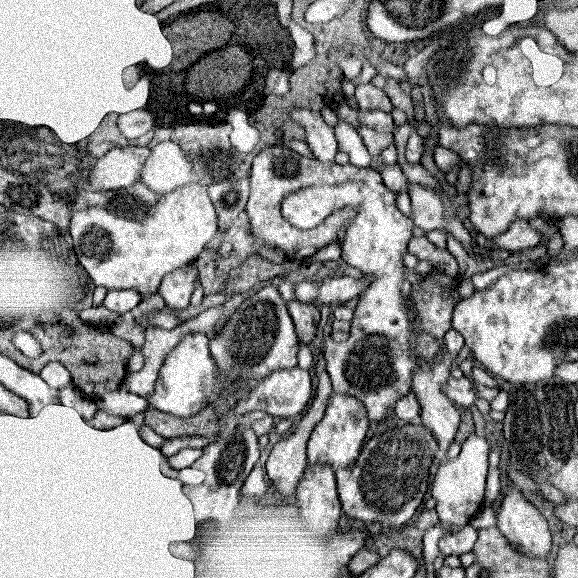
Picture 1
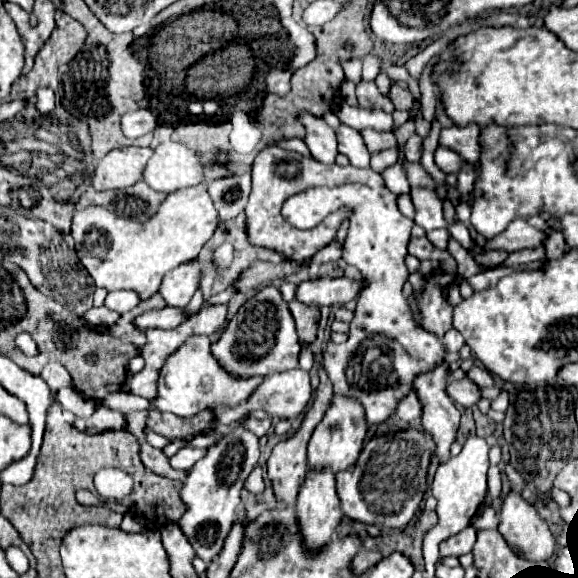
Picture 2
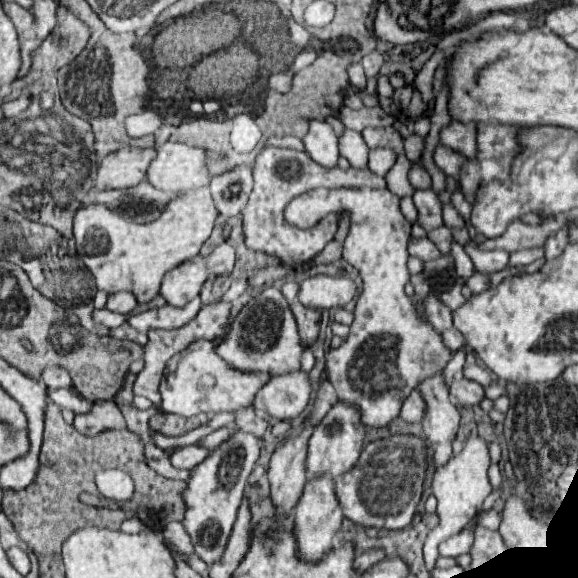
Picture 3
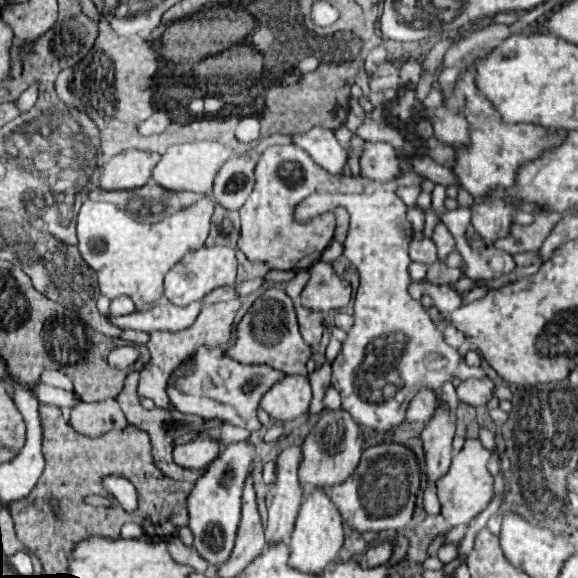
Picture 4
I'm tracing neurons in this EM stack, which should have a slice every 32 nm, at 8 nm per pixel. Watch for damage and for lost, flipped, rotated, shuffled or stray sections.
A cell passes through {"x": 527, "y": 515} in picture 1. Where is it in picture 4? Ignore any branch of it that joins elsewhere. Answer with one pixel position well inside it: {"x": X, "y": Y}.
{"x": 538, "y": 552}

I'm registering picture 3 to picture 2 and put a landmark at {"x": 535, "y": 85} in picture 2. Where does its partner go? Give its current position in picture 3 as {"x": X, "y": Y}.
{"x": 535, "y": 85}

